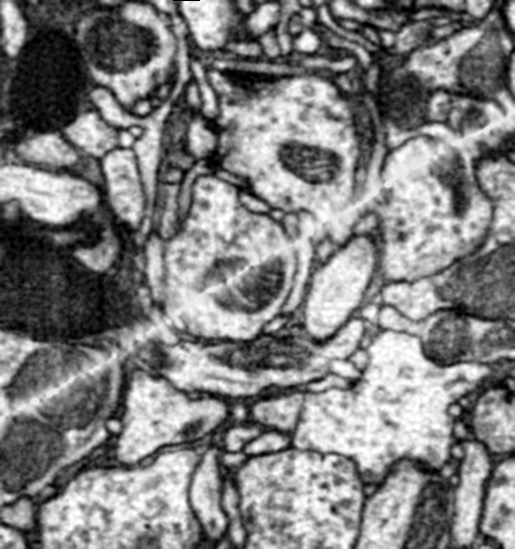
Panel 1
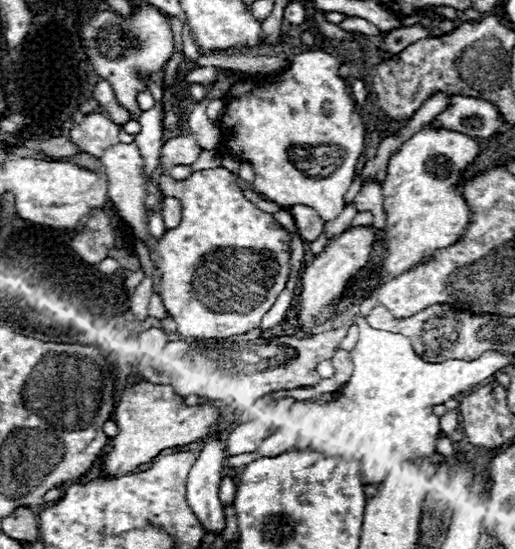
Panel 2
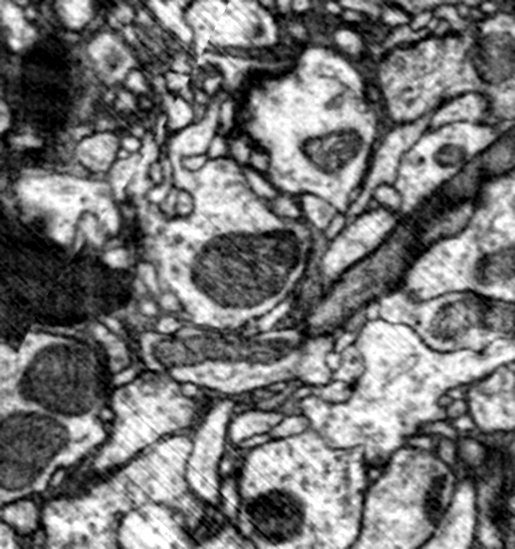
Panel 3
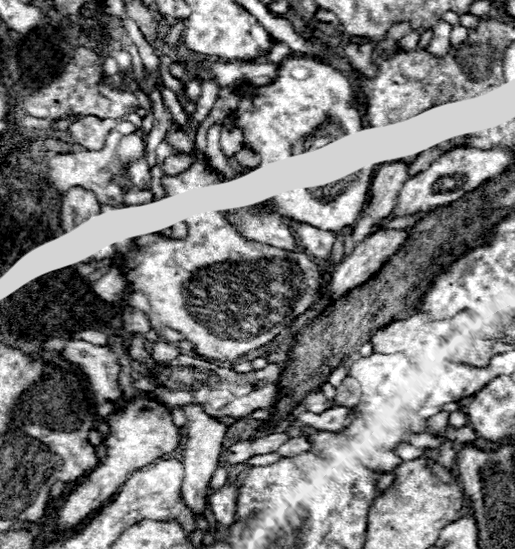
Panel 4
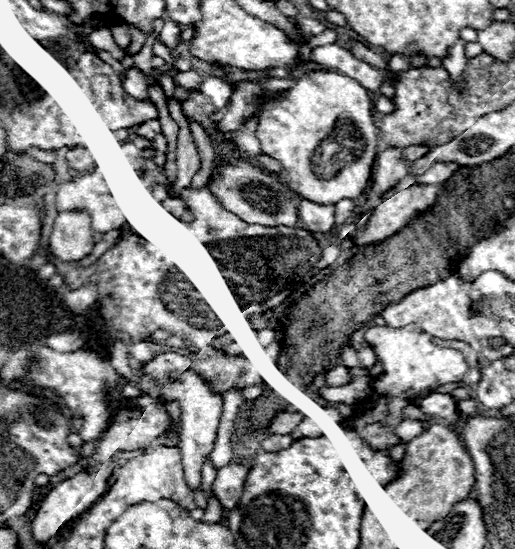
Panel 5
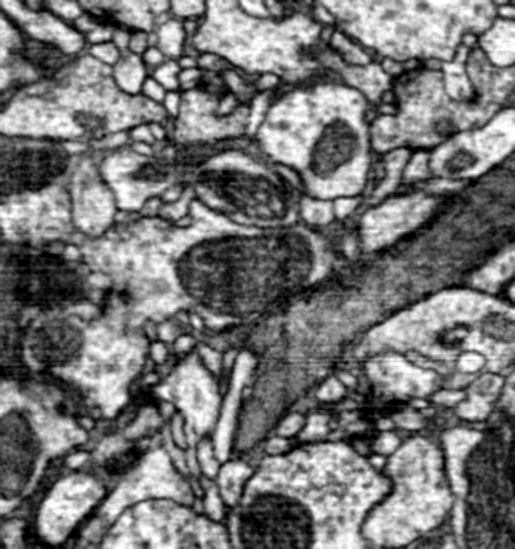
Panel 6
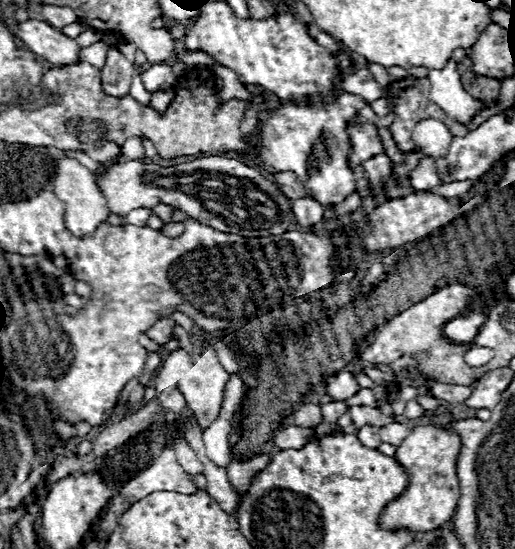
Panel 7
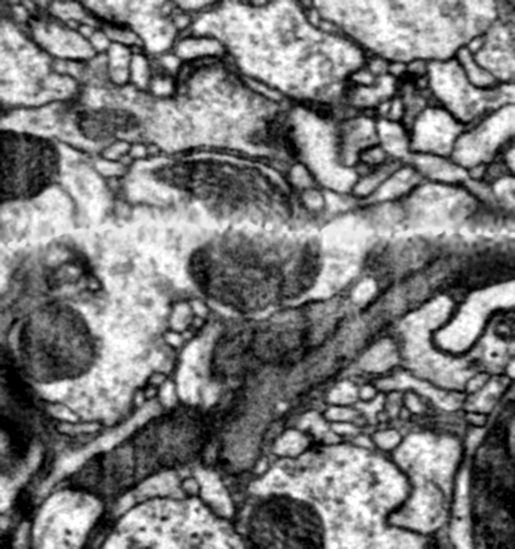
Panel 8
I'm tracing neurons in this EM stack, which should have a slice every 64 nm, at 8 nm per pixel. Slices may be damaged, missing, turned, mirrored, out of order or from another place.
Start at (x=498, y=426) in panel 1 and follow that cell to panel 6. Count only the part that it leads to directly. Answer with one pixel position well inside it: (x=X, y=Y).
(x=481, y=396)

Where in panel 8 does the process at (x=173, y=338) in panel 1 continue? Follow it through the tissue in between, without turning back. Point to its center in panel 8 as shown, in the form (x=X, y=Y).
(x=180, y=320)

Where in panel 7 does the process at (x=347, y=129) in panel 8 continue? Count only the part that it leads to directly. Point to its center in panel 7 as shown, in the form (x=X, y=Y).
(x=364, y=143)

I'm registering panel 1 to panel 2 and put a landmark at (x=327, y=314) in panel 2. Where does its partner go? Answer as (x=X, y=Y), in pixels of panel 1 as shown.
(x=337, y=313)

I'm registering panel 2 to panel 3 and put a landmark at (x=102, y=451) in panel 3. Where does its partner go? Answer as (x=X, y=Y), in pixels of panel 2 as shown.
(x=102, y=464)

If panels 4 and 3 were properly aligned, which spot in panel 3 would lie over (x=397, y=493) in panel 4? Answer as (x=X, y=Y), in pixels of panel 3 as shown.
(x=393, y=479)

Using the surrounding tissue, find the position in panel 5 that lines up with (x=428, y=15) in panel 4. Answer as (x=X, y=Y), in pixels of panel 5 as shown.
(x=441, y=26)

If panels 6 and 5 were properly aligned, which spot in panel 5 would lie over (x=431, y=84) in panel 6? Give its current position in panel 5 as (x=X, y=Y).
(x=434, y=84)

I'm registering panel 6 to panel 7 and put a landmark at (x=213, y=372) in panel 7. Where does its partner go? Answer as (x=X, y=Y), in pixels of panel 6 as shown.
(x=202, y=379)

